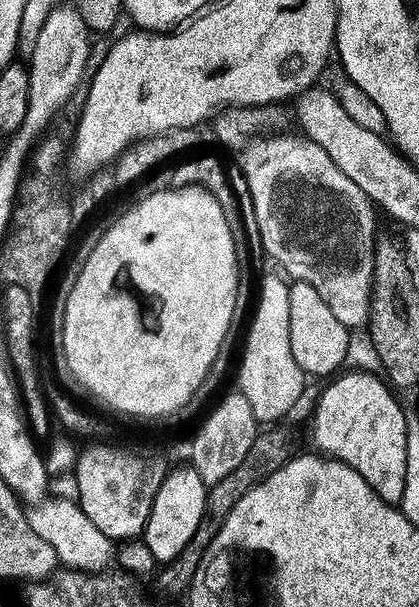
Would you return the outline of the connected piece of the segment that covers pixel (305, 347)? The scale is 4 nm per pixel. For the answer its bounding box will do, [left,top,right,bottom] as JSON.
[289,280,351,378]

